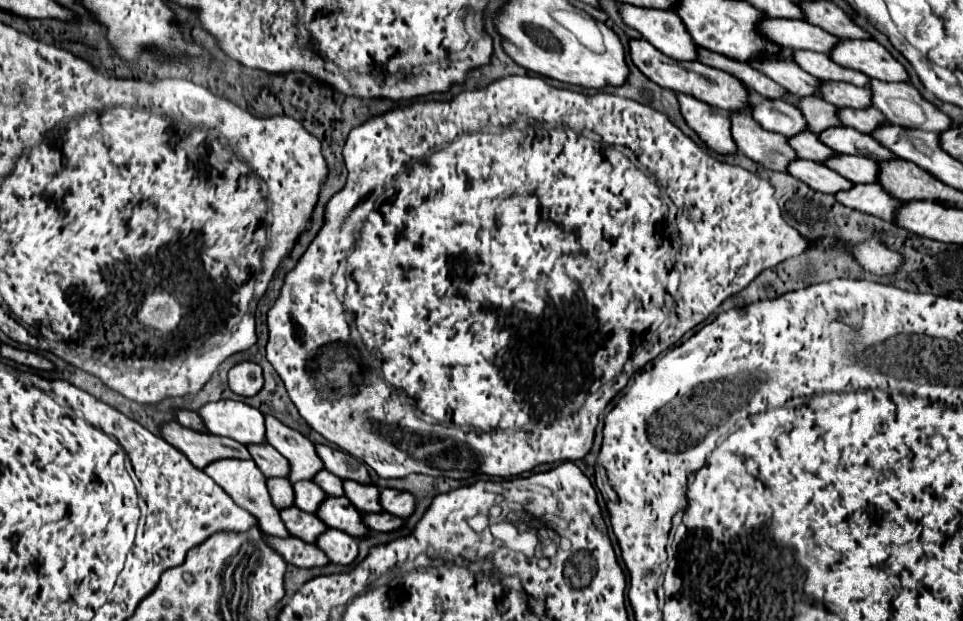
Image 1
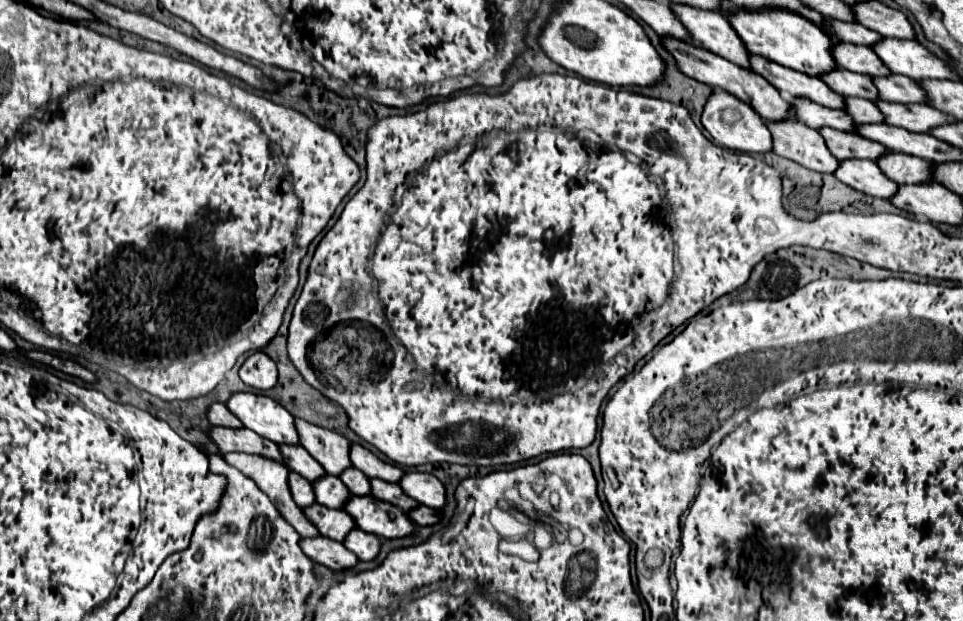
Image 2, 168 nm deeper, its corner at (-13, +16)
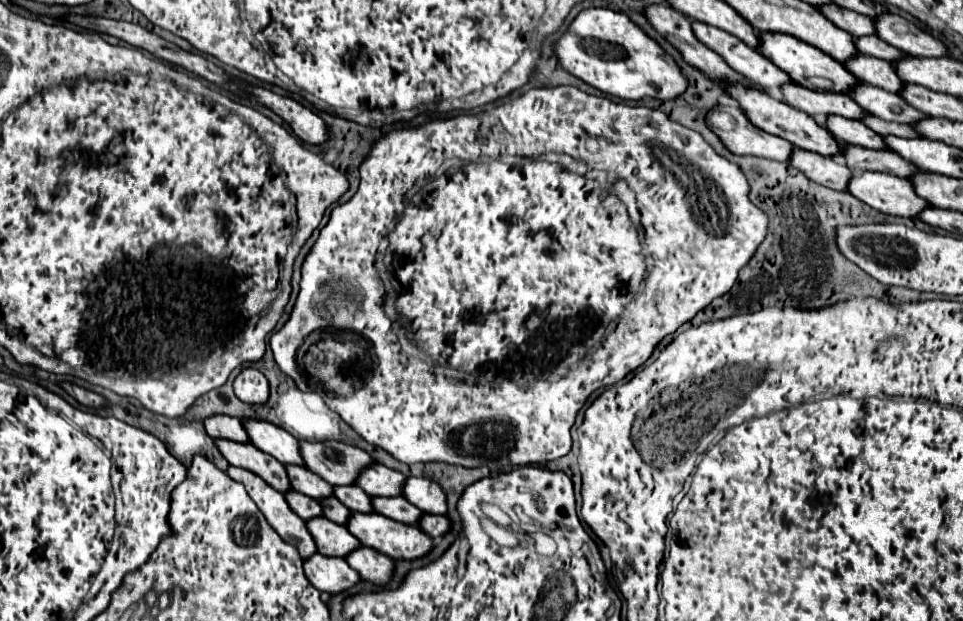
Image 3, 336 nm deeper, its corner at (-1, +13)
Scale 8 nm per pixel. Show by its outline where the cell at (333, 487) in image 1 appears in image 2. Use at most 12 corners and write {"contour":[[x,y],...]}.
{"contour":[[346,468],[340,480],[352,494],[370,494],[366,474],[354,468]]}

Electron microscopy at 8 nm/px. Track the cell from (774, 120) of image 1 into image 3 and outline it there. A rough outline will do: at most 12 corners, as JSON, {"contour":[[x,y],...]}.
{"contour":[[838,115],[826,119],[828,131],[842,143],[886,149],[884,137],[862,121]]}

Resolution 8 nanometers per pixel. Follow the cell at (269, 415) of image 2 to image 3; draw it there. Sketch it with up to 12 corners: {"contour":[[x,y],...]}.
{"contour":[[244,421],[252,443],[284,465],[304,465],[298,439],[264,421]]}

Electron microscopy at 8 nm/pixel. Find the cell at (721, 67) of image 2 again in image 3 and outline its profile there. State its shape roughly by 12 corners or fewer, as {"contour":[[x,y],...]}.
{"contour":[[726,85],[748,119],[824,157],[844,145],[810,115],[744,85]]}

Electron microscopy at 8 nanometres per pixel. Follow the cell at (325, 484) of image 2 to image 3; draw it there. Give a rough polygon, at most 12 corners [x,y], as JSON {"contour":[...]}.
{"contour":[[334,497],[322,499],[324,517],[338,525],[350,519],[352,511]]}

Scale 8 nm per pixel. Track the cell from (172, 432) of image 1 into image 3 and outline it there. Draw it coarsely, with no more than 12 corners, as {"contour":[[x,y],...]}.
{"contour":[[216,439],[230,465],[290,491],[286,467],[252,443]]}

